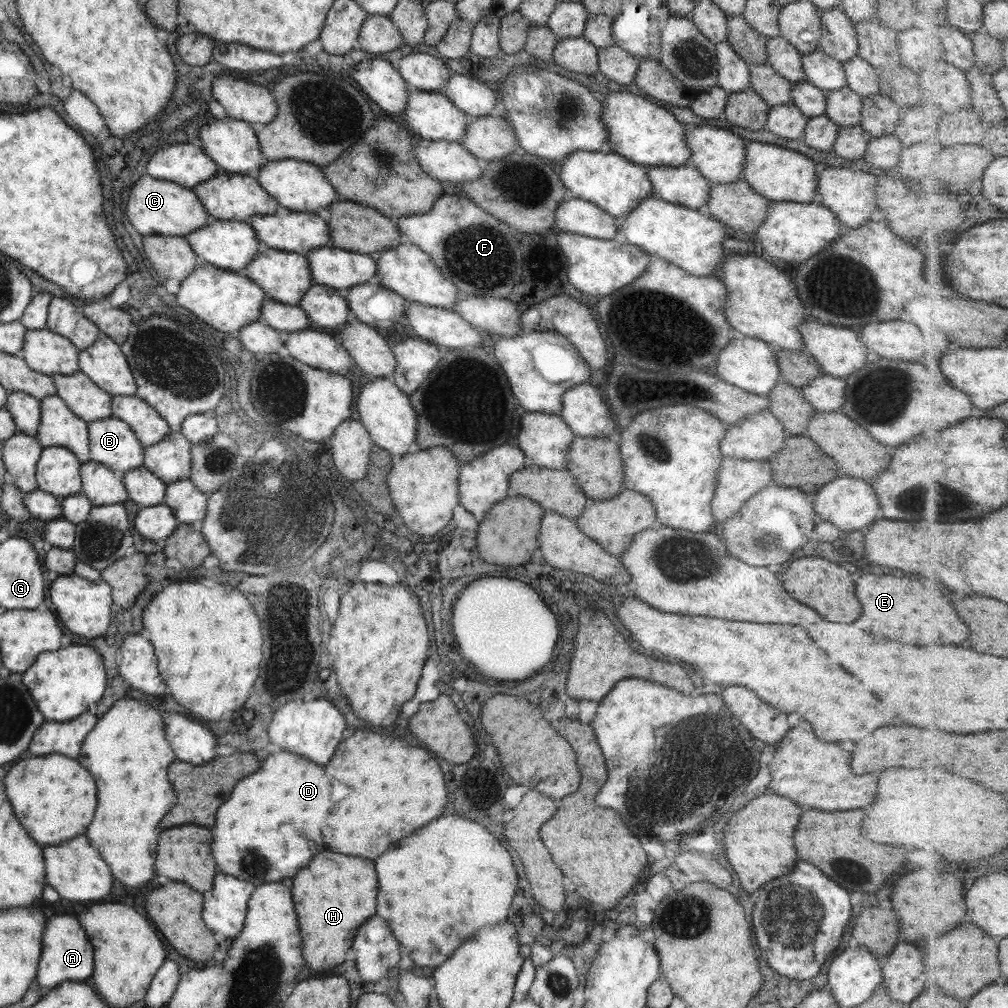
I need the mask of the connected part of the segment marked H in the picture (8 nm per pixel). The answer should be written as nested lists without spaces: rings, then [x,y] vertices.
[[[321,852],[295,874],[291,894],[305,968],[323,972],[329,970],[329,966],[339,966],[343,962],[357,928],[363,924],[363,920],[375,914],[375,892],[377,880],[373,864],[355,856]]]

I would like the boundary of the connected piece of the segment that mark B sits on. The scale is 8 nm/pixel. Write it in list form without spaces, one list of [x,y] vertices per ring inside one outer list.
[[[109,417],[101,420],[93,420],[87,423],[89,460],[102,464],[120,477],[127,472],[142,466],[144,448],[136,440],[133,431],[118,418]]]

